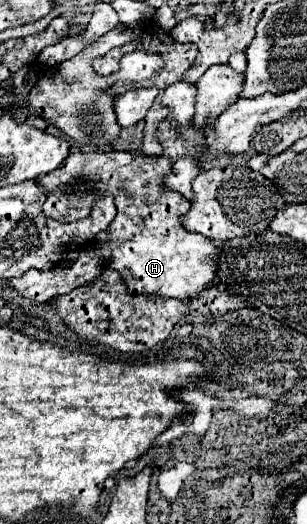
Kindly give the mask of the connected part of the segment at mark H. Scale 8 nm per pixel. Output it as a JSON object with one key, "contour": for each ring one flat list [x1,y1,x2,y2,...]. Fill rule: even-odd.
{"contour":[[109,151,109,153,71,153,53,173,47,173,37,179,37,183,45,189,47,201,43,205,43,213,49,219,75,219,87,217,91,205,103,195,113,195,117,201,117,217,113,219,107,231,101,231,92,241,92,248,103,251,105,259,115,261,109,263,117,269,127,285,131,295,155,295,155,297,175,297,181,301,189,301,199,297,215,279,217,279,217,261,221,249,213,245,207,237,197,233,189,233,181,225,181,217,189,211,189,201,179,197,179,193,165,189,165,177,171,173,171,163,167,157,145,157,131,151]]}

